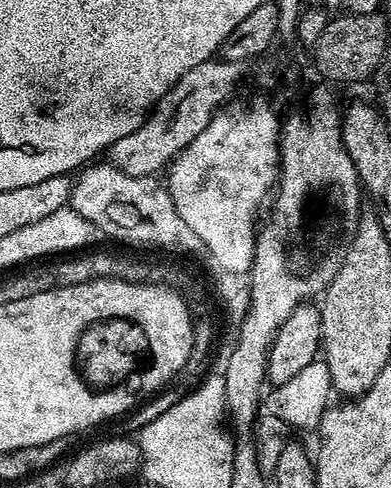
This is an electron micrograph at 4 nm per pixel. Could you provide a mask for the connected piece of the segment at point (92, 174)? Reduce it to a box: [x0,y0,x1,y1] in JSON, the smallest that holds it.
[71,161,202,253]

